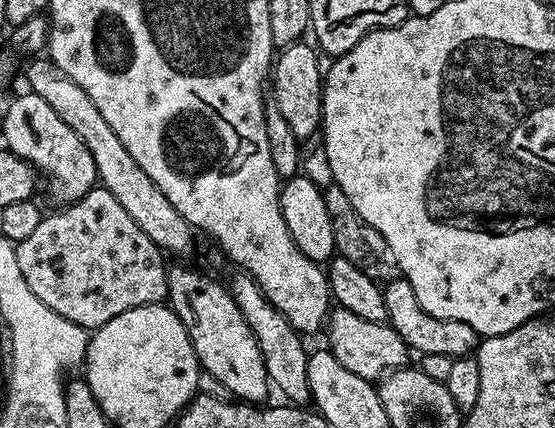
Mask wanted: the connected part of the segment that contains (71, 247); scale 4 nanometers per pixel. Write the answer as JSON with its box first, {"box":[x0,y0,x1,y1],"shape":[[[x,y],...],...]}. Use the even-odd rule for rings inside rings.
{"box":[16,185,168,329],"shape":[[[99,185],[78,201],[56,209],[53,215],[45,214],[34,233],[16,244],[16,252],[22,277],[26,277],[26,285],[30,285],[38,301],[50,305],[54,313],[74,321],[74,325],[95,329],[118,317],[118,313],[154,307],[168,298],[165,252]]]}

